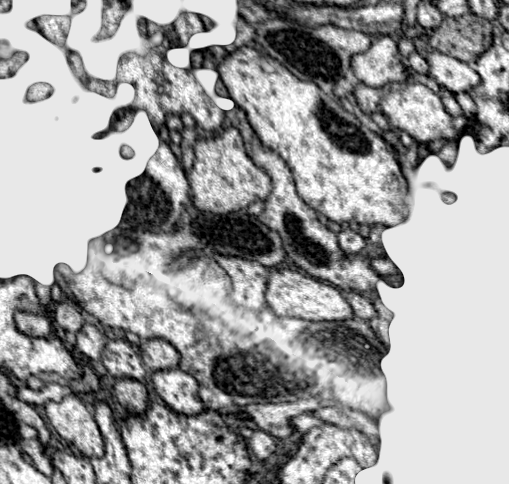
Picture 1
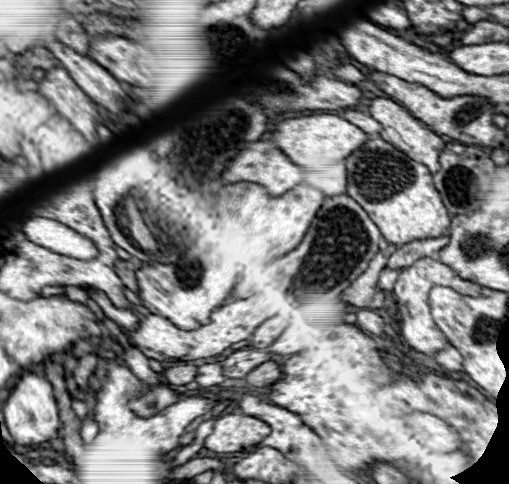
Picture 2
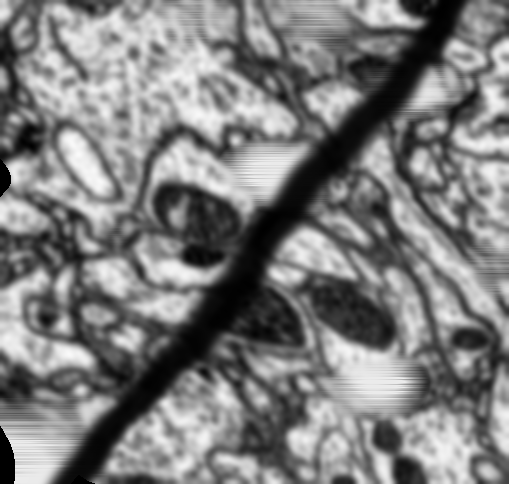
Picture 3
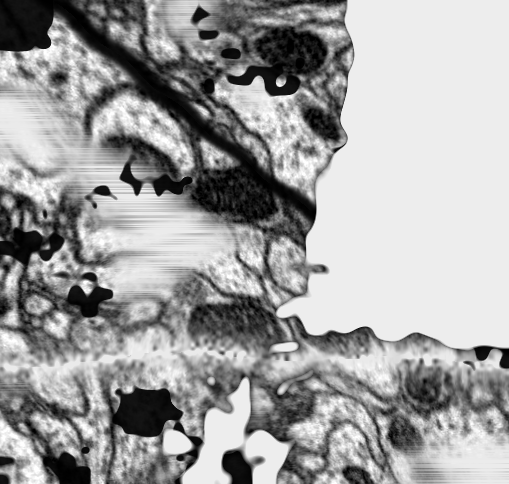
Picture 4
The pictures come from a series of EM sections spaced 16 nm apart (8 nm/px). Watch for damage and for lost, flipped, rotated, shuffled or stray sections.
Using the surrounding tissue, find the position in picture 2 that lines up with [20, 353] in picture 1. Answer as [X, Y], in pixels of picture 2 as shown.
[158, 431]

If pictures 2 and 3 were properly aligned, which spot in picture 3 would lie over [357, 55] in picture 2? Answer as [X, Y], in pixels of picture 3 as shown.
[394, 219]

